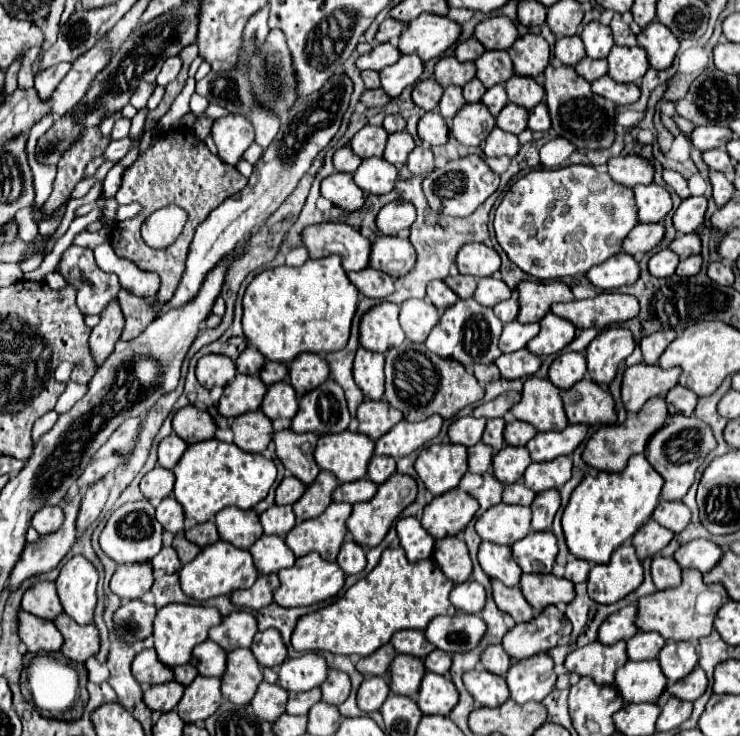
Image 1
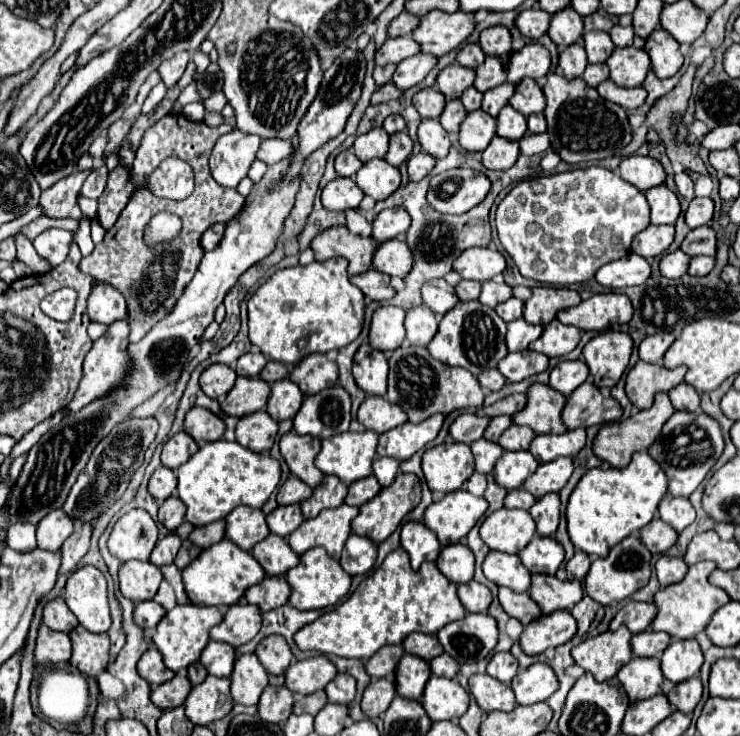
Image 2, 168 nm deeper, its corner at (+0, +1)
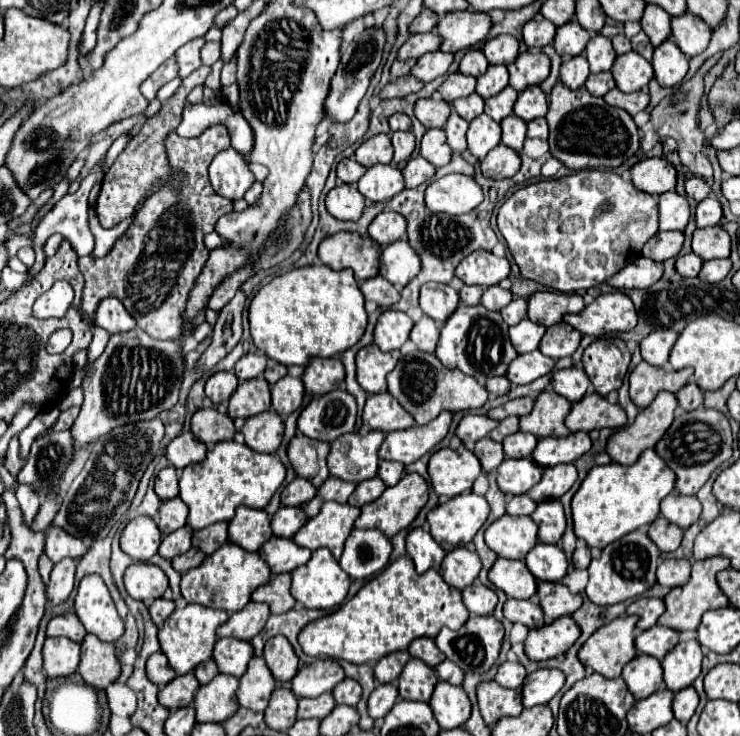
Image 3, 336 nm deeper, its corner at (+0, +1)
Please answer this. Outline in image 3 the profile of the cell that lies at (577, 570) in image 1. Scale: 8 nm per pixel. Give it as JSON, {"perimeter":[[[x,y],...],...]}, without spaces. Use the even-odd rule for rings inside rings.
{"perimeter":[[[578,547],[576,551],[574,551],[574,557],[572,557],[572,563],[574,563],[574,567],[576,569],[586,569],[588,565],[590,565],[590,561],[592,561],[592,557],[590,557],[590,549],[588,547]]]}

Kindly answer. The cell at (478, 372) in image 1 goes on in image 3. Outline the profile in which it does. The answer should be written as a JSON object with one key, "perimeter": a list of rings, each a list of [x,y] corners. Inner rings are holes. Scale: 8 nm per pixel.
{"perimeter":[[[492,377],[486,381],[488,393],[494,393],[494,395],[506,395],[510,391],[510,387],[512,387],[512,383],[506,377]]]}

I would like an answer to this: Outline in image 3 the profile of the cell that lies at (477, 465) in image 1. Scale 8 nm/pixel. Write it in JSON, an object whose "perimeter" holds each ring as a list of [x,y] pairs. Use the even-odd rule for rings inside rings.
{"perimeter":[[[484,437],[476,443],[474,447],[474,453],[476,457],[480,459],[482,463],[482,469],[488,473],[488,471],[494,471],[502,461],[504,461],[504,451],[502,451],[502,443],[496,443],[492,441],[490,437]]]}

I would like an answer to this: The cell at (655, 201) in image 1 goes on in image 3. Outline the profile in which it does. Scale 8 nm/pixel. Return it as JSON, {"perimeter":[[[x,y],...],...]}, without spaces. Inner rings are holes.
{"perimeter":[[[676,191],[662,193],[658,197],[660,207],[660,231],[684,231],[690,219],[690,203]]]}

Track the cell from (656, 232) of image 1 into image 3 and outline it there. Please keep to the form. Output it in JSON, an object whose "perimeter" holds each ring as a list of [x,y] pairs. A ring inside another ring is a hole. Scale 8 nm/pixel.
{"perimeter":[[[658,231],[646,245],[642,255],[654,259],[656,263],[664,263],[670,257],[676,257],[682,249],[684,235],[682,231]]]}

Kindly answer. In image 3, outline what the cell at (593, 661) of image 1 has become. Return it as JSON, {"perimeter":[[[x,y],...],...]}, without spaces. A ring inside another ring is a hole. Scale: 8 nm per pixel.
{"perimeter":[[[624,615],[594,631],[594,635],[590,635],[590,639],[578,651],[578,657],[584,667],[590,667],[592,671],[610,679],[620,677],[622,667],[636,657],[636,621],[636,615]]]}

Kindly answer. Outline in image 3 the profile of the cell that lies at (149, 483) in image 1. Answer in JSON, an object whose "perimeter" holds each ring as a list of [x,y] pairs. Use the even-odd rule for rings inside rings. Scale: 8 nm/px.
{"perimeter":[[[172,465],[164,467],[154,479],[154,489],[162,501],[174,499],[178,495],[178,471]]]}

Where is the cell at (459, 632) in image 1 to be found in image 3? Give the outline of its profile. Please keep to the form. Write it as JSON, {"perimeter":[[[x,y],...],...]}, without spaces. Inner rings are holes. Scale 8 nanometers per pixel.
{"perimeter":[[[470,615],[470,619],[458,631],[444,627],[436,637],[436,645],[464,673],[486,673],[490,671],[490,667],[496,663],[500,655],[502,639],[504,639],[504,627],[500,621],[496,621],[492,615],[486,615],[486,617]]]}

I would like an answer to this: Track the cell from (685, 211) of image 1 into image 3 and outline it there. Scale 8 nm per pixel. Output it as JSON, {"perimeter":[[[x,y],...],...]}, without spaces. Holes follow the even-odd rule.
{"perimeter":[[[708,197],[698,203],[698,207],[696,207],[696,225],[698,227],[718,225],[720,219],[722,219],[722,205],[718,199]]]}

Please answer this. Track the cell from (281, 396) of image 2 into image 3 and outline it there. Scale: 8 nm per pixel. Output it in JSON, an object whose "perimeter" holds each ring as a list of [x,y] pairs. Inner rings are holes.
{"perimeter":[[[286,375],[272,387],[272,407],[282,419],[294,413],[302,405],[302,399],[304,399],[304,385],[300,379]]]}

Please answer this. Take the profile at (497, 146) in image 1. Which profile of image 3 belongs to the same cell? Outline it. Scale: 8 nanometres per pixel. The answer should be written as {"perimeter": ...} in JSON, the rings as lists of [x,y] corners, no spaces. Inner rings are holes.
{"perimeter":[[[504,145],[492,149],[486,159],[480,163],[482,175],[488,179],[506,179],[520,169],[520,155]]]}

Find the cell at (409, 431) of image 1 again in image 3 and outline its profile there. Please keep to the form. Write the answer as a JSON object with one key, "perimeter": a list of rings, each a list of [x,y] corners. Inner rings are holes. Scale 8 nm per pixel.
{"perimeter":[[[442,411],[434,421],[426,425],[414,425],[410,429],[388,433],[380,447],[380,457],[386,461],[400,461],[404,465],[418,461],[446,437],[450,421],[452,413]]]}

